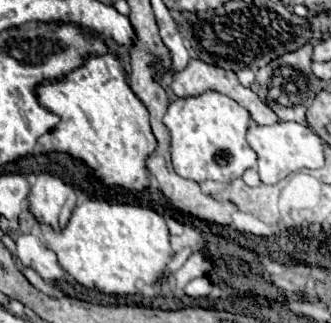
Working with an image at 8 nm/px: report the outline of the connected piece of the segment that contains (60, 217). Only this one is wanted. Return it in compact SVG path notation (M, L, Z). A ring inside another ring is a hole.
M39 174L29 196L29 212L37 222L47 222L53 230L67 226L71 210L75 208L77 194L61 178L53 174Z

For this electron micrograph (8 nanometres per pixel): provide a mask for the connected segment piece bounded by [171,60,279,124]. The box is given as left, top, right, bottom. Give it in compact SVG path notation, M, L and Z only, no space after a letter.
M191 60L187 64L187 70L181 70L179 74L173 74L173 82L171 82L171 90L179 96L179 98L187 98L187 96L199 96L203 94L205 90L215 90L215 92L221 92L229 98L233 98L237 104L241 104L243 108L249 110L251 118L257 122L257 124L275 124L279 122L277 114L265 104L259 100L259 96L251 90L251 88L245 88L241 86L241 82L237 80L237 74L233 70L223 70L223 68L217 68L217 66L211 66L203 60Z

